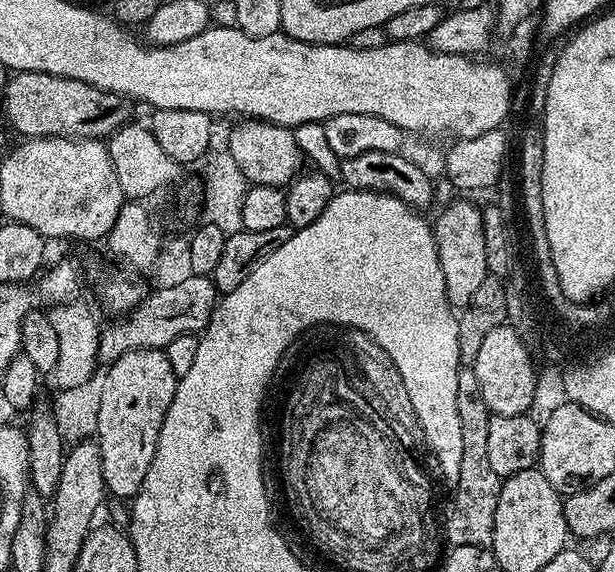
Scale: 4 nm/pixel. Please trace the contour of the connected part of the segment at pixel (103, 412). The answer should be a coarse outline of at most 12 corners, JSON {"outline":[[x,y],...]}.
{"outline":[[162,348],[102,377],[94,433],[112,497],[149,474],[177,378]]}

